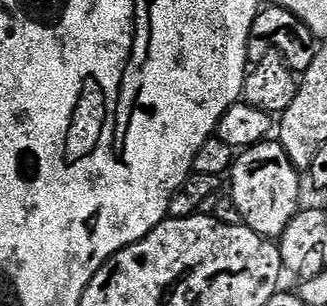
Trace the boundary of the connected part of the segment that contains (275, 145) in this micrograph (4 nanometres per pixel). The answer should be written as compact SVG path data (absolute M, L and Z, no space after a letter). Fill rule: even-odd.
M265 140L243 149L228 174L230 196L241 223L266 239L279 239L300 210L300 176L299 169L277 140Z

